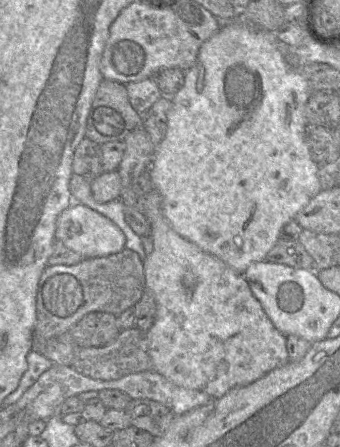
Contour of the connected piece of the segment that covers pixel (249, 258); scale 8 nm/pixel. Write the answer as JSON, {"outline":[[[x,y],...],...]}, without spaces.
{"outline":[[[242,20],[223,23],[219,31],[201,45],[195,64],[184,72],[184,85],[175,95],[168,96],[172,104],[168,112],[167,131],[149,165],[150,179],[161,196],[164,217],[173,230],[243,274],[252,263],[265,260],[267,253],[279,240],[281,228],[295,219],[298,212],[322,190],[318,176],[320,166],[311,158],[305,140],[307,121],[304,111],[312,89],[307,79],[286,62],[275,33],[258,30]]]}

